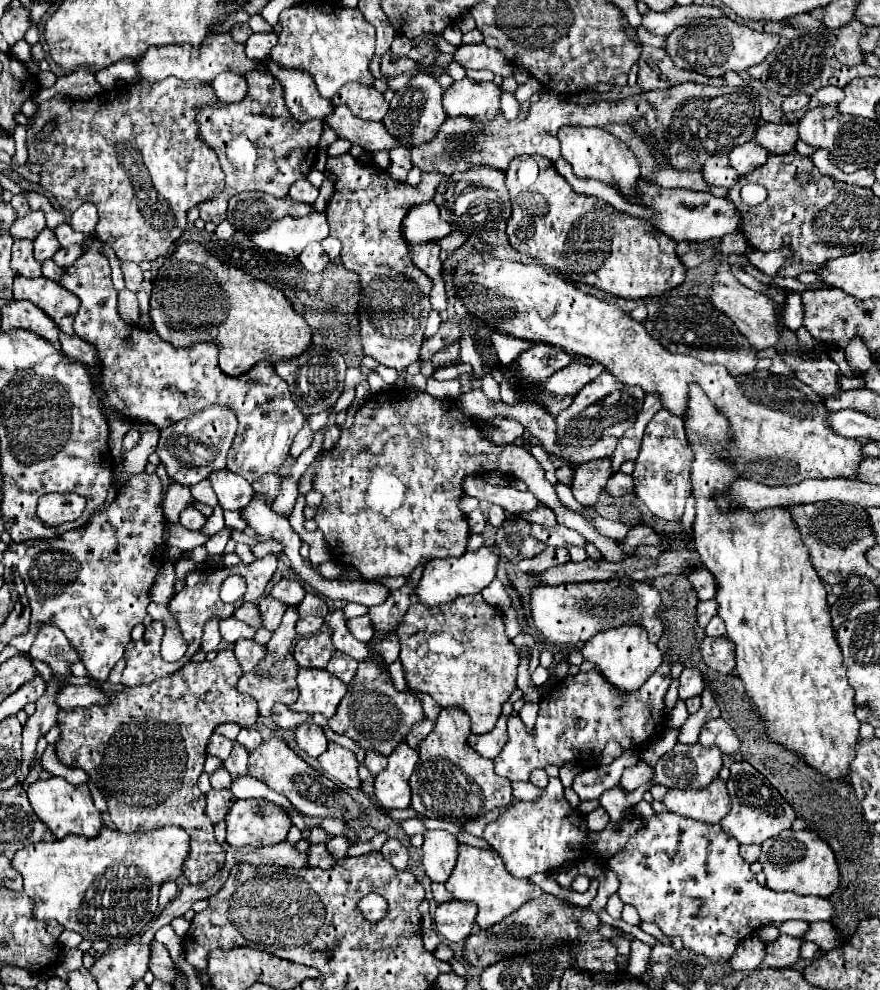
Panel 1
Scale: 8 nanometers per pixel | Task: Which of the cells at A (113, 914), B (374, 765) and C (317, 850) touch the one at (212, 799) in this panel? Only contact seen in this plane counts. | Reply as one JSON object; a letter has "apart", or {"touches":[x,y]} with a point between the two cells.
{"A":"apart","B":"apart","C":"apart"}

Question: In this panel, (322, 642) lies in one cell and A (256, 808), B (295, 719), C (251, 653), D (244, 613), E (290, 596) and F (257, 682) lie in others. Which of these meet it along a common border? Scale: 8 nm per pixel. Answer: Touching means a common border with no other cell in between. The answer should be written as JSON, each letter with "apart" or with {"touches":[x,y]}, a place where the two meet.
{"A":"apart","B":"apart","C":"apart","D":"apart","E":"apart","F":{"touches":[293,655]}}

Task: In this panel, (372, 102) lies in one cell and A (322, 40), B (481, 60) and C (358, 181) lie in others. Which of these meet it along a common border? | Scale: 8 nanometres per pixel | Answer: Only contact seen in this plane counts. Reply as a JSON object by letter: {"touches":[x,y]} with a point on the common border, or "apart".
{"A":{"touches":[350,83]},"B":"apart","C":"apart"}

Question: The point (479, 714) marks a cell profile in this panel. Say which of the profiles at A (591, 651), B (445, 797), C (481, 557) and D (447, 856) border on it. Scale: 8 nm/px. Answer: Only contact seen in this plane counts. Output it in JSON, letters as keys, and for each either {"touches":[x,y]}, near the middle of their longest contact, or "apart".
{"A":"apart","B":{"touches":[463,712]},"C":{"touches":[447,603]},"D":"apart"}

